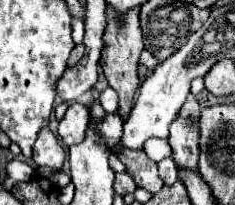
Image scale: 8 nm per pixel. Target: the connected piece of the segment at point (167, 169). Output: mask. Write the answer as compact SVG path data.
M170 157L158 161L158 175L164 183L174 183L178 179L178 169L174 167L174 161Z

